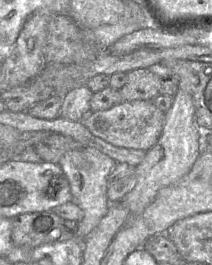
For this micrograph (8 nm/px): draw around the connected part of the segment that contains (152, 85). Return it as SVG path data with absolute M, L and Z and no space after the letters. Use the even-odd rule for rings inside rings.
M138 68L128 72L127 81L120 90L123 101L152 101L160 94L161 80L150 68Z

